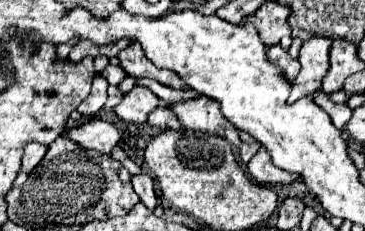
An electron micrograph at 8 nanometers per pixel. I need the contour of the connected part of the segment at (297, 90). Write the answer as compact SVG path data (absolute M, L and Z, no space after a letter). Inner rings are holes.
M314 37L314 39L304 41L304 45L300 49L300 57L298 57L302 71L292 81L292 91L290 91L288 103L294 103L296 99L310 95L322 87L322 79L328 73L330 45L332 45L332 41L322 39L322 37Z

